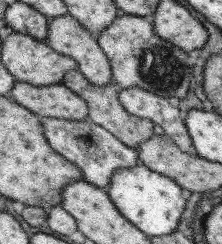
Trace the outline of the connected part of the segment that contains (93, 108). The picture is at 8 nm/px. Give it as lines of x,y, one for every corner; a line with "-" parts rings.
76,68
66,72
60,84
65,88
68,88
74,94
77,94
87,104
87,120
105,128
110,132
110,134
114,135
119,141
122,141
122,144
125,144
127,147
135,149
138,144
144,142
144,140
153,135
153,122
150,122
150,120
146,118
139,118
136,115
132,115
122,108
122,105
117,99
118,93
122,89
113,81
102,87
92,85
91,82
88,82

